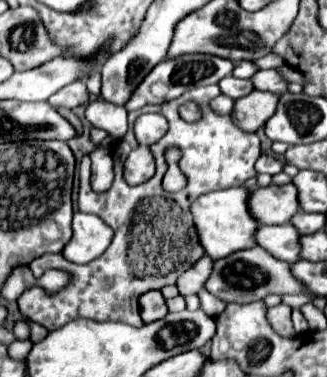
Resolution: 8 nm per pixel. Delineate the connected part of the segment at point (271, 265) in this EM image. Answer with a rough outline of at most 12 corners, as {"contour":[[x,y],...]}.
{"contour":[[260,246],[216,260],[206,290],[224,302],[306,294],[290,262]]}

